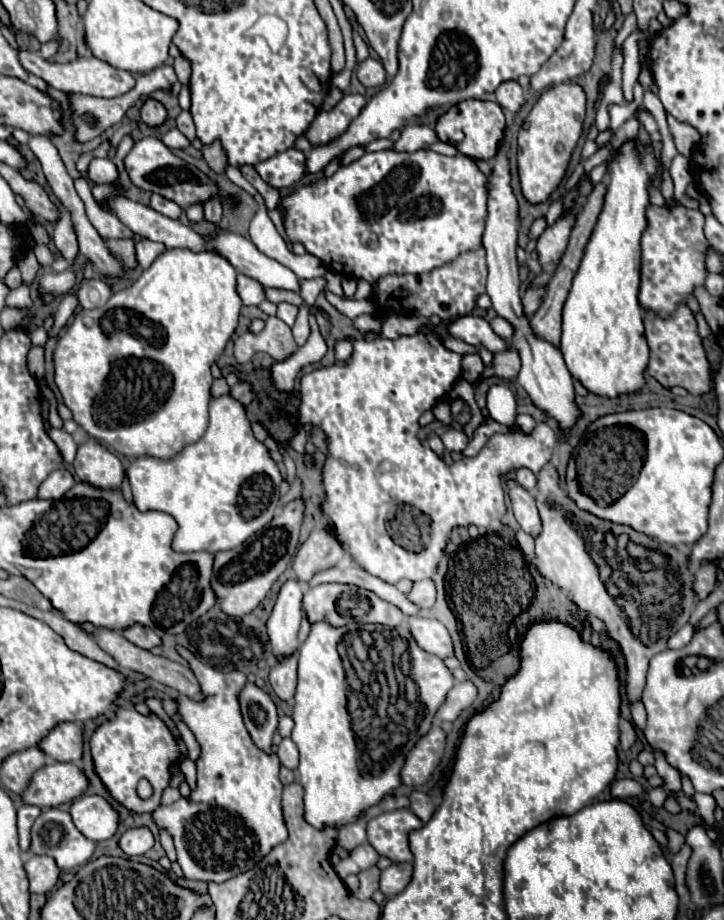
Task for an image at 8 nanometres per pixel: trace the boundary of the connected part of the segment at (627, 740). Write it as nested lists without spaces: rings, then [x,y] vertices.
[[[625,719],[619,721],[619,739],[621,739],[621,749],[623,751],[627,751],[635,743],[635,739],[637,739],[637,729],[629,721],[625,721]]]

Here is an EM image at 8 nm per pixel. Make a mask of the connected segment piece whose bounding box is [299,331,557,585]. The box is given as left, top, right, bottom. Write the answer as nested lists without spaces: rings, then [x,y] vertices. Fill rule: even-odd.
[[[417,331],[415,335],[401,335],[397,339],[355,341],[355,351],[349,363],[319,367],[305,373],[299,383],[299,423],[321,427],[329,449],[321,471],[325,489],[321,511],[327,519],[327,527],[333,527],[335,539],[349,551],[359,567],[365,567],[365,571],[391,585],[401,579],[423,581],[433,577],[443,557],[443,549],[449,543],[451,531],[469,525],[489,527],[491,521],[501,519],[507,511],[503,489],[505,475],[511,473],[511,469],[517,471],[521,467],[527,467],[537,475],[549,463],[557,445],[555,431],[547,423],[537,423],[531,433],[523,433],[517,427],[507,433],[495,433],[479,455],[463,457],[451,465],[447,465],[433,449],[425,447],[417,437],[421,429],[419,417],[425,409],[433,409],[439,399],[453,389],[463,371],[461,359],[463,355],[447,349],[433,331]],[[429,533],[431,543],[425,555],[405,555],[405,551],[399,551],[399,545],[419,545],[419,549],[413,551],[421,553],[429,541]]]

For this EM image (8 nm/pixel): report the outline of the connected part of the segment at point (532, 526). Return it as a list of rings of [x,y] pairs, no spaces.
[[[509,481],[509,497],[513,503],[513,511],[515,511],[515,519],[519,523],[519,527],[531,535],[531,537],[539,537],[541,533],[541,517],[539,517],[539,509],[535,505],[535,497],[533,493],[527,493],[525,489],[519,489],[519,485],[515,481]]]

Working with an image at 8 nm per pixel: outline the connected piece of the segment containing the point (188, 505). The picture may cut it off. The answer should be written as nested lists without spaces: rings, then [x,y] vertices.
[[[229,395],[213,399],[209,403],[209,427],[205,435],[195,443],[187,445],[179,457],[171,461],[159,461],[155,457],[137,457],[129,469],[127,477],[133,489],[133,503],[139,511],[163,511],[169,513],[179,529],[173,537],[173,549],[177,553],[219,553],[231,551],[245,543],[253,533],[263,529],[271,519],[279,503],[279,483],[281,473],[263,443],[253,437],[251,423],[245,417],[243,405],[239,405]]]

